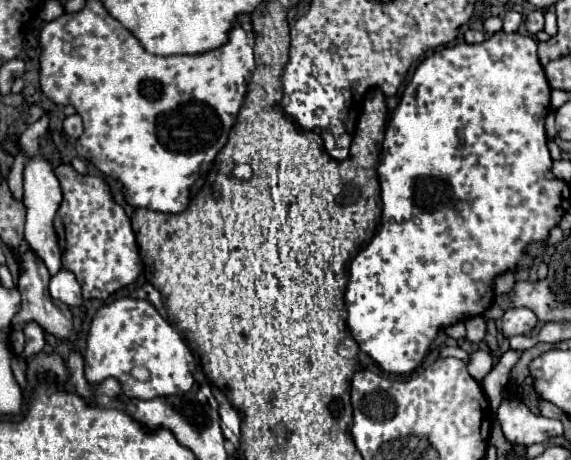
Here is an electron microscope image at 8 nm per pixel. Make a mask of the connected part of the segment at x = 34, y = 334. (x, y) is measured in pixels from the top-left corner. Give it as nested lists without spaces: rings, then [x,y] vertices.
[[[28,323],[24,327],[24,335],[26,335],[26,347],[24,347],[22,357],[28,361],[30,357],[42,353],[46,339],[44,339],[44,331],[42,331],[42,327],[38,323]]]

